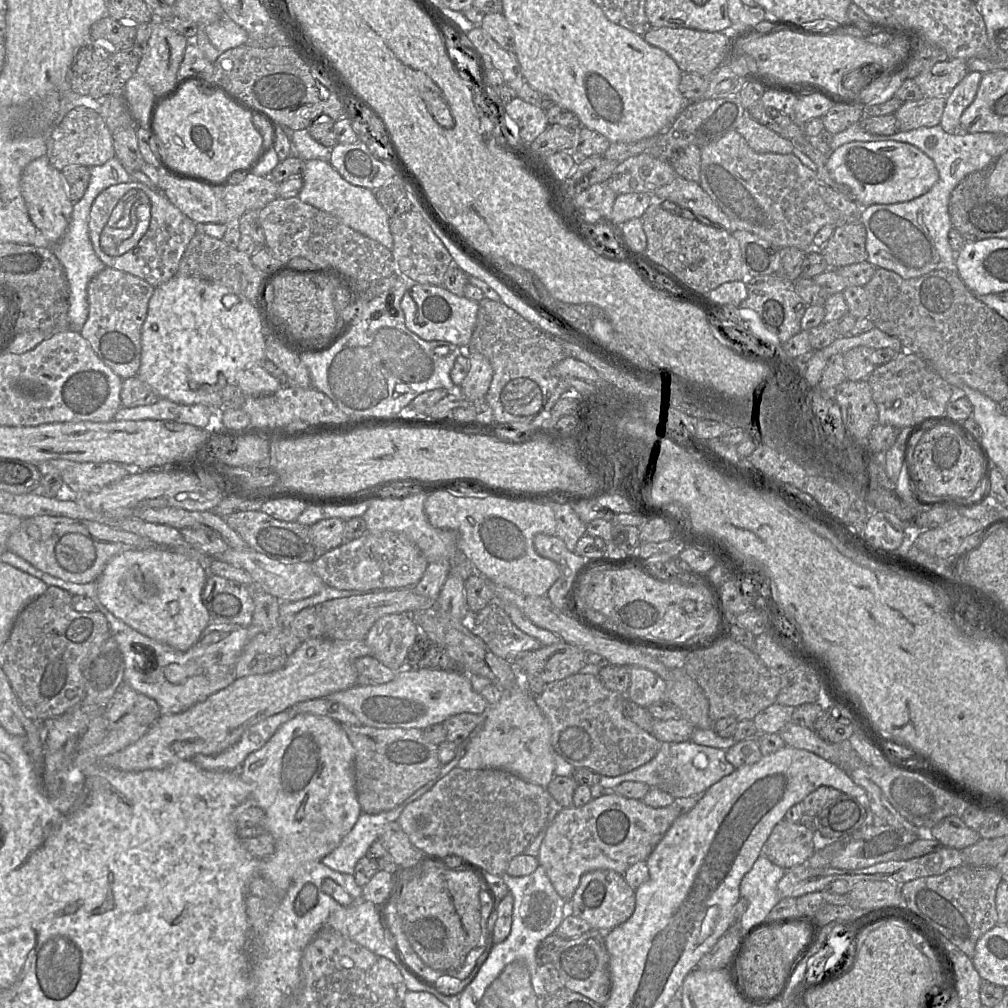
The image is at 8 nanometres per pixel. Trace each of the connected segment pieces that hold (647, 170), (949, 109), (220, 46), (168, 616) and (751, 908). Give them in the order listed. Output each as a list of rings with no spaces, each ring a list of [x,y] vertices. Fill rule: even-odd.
[[[641,153],[619,163],[608,179],[608,186],[616,195],[653,193],[676,176],[669,161]]]
[[[969,71],[947,97],[940,126],[949,134],[963,134],[961,116],[973,102],[983,74]]]
[[[229,16],[221,17],[206,25],[206,33],[220,53],[248,42],[247,31]]]
[[[154,546],[114,556],[97,578],[97,595],[113,615],[141,634],[179,651],[195,645],[210,622],[202,591],[210,573],[186,554]]]
[[[761,853],[751,870],[742,878],[740,883],[740,898],[747,902],[746,910],[739,922],[742,935],[759,927],[767,918],[772,908],[780,901],[777,886],[785,873],[785,869],[773,864]]]

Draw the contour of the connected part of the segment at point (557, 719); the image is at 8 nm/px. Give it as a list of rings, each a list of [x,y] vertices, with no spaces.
[[[576,673],[547,683],[543,693],[534,699],[550,724],[551,744],[558,755],[574,768],[588,768],[599,775],[615,777],[649,762],[657,754],[662,744],[651,733],[624,716],[622,703],[625,697],[626,695],[607,689],[595,675]]]

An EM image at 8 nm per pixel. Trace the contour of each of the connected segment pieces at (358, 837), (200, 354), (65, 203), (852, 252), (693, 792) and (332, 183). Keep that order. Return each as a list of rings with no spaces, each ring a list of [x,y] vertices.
[[[410,796],[395,808],[378,814],[362,812],[339,846],[321,862],[334,871],[353,875],[357,862],[366,856],[371,845],[380,839],[384,827],[396,821],[404,808],[414,800],[416,798],[411,800]]]
[[[174,276],[165,283],[155,287],[150,298],[146,319],[141,329],[141,359],[137,376],[150,385],[159,398],[184,405],[203,404],[212,409],[221,409],[223,392],[228,386],[236,385],[238,372],[254,365],[259,365],[265,359],[265,330],[253,302],[229,285],[211,282],[195,277]]]
[[[46,155],[31,161],[23,170],[20,189],[29,217],[40,230],[48,246],[59,241],[65,234],[73,211],[73,202],[67,195],[66,180],[49,161]]]
[[[862,223],[836,226],[821,251],[828,268],[840,268],[867,261],[866,230]]]
[[[692,741],[670,743],[672,768],[679,776],[674,799],[703,795],[712,785],[736,769],[725,758],[725,750]]]
[[[319,159],[304,162],[301,178],[303,186],[298,194],[301,201],[336,216],[355,231],[392,249],[389,216],[372,190],[347,182],[329,162]]]

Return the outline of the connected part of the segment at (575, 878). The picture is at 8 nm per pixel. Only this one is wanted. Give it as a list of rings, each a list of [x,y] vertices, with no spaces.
[[[613,790],[592,799],[582,807],[563,808],[548,827],[538,855],[542,866],[559,896],[566,902],[573,897],[581,877],[595,870],[612,870],[621,875],[637,862],[646,861],[676,819],[672,806],[653,808],[642,800],[625,798]]]

